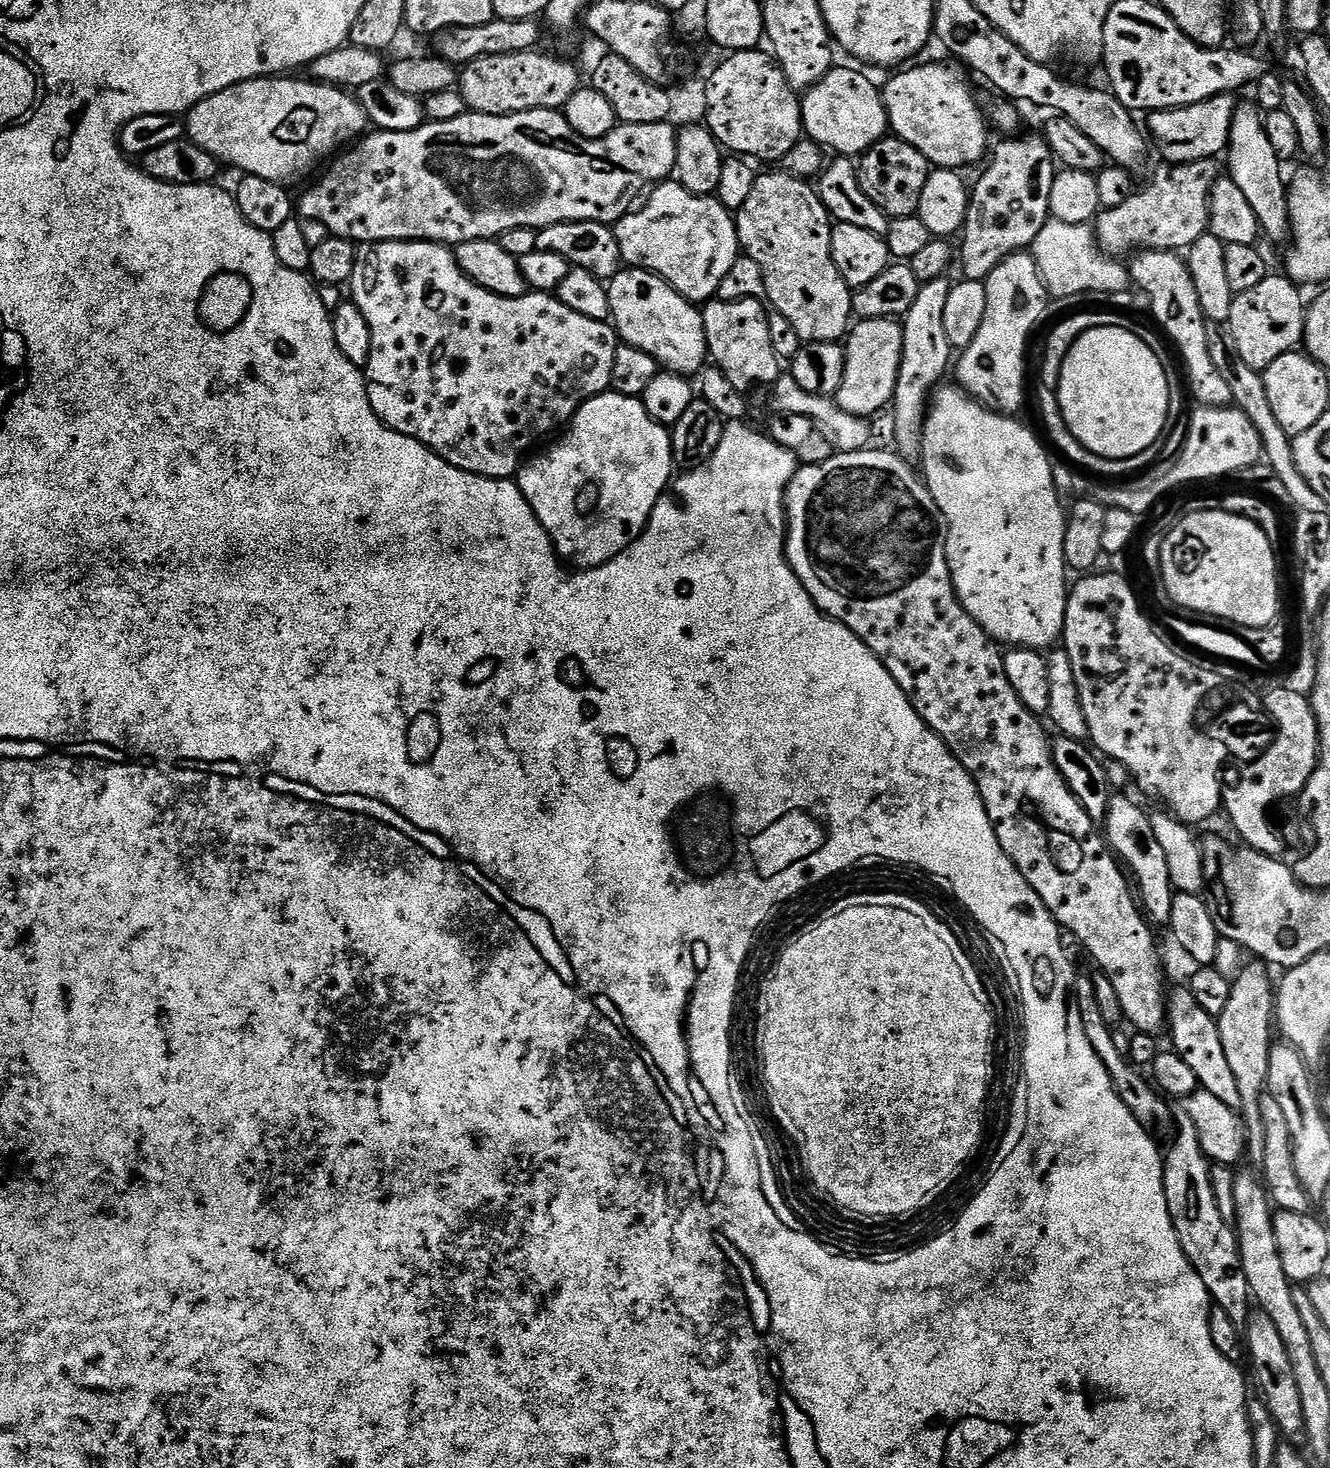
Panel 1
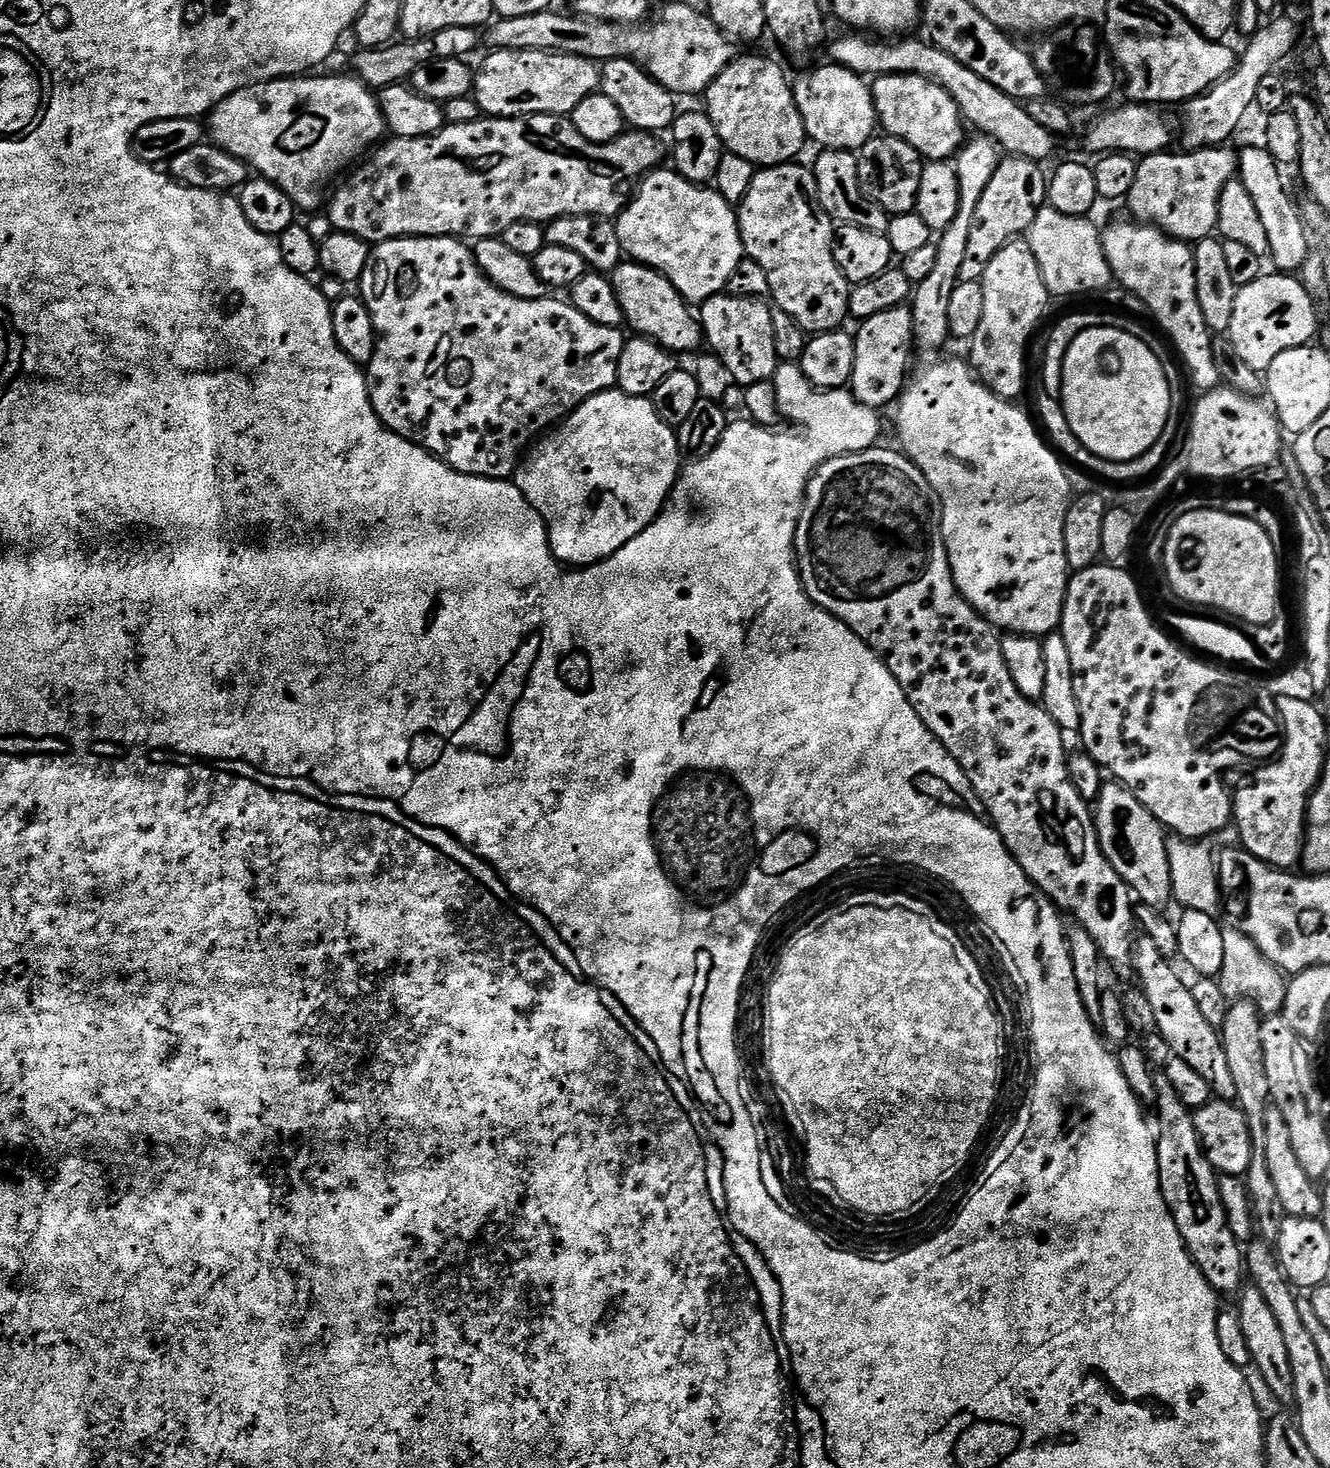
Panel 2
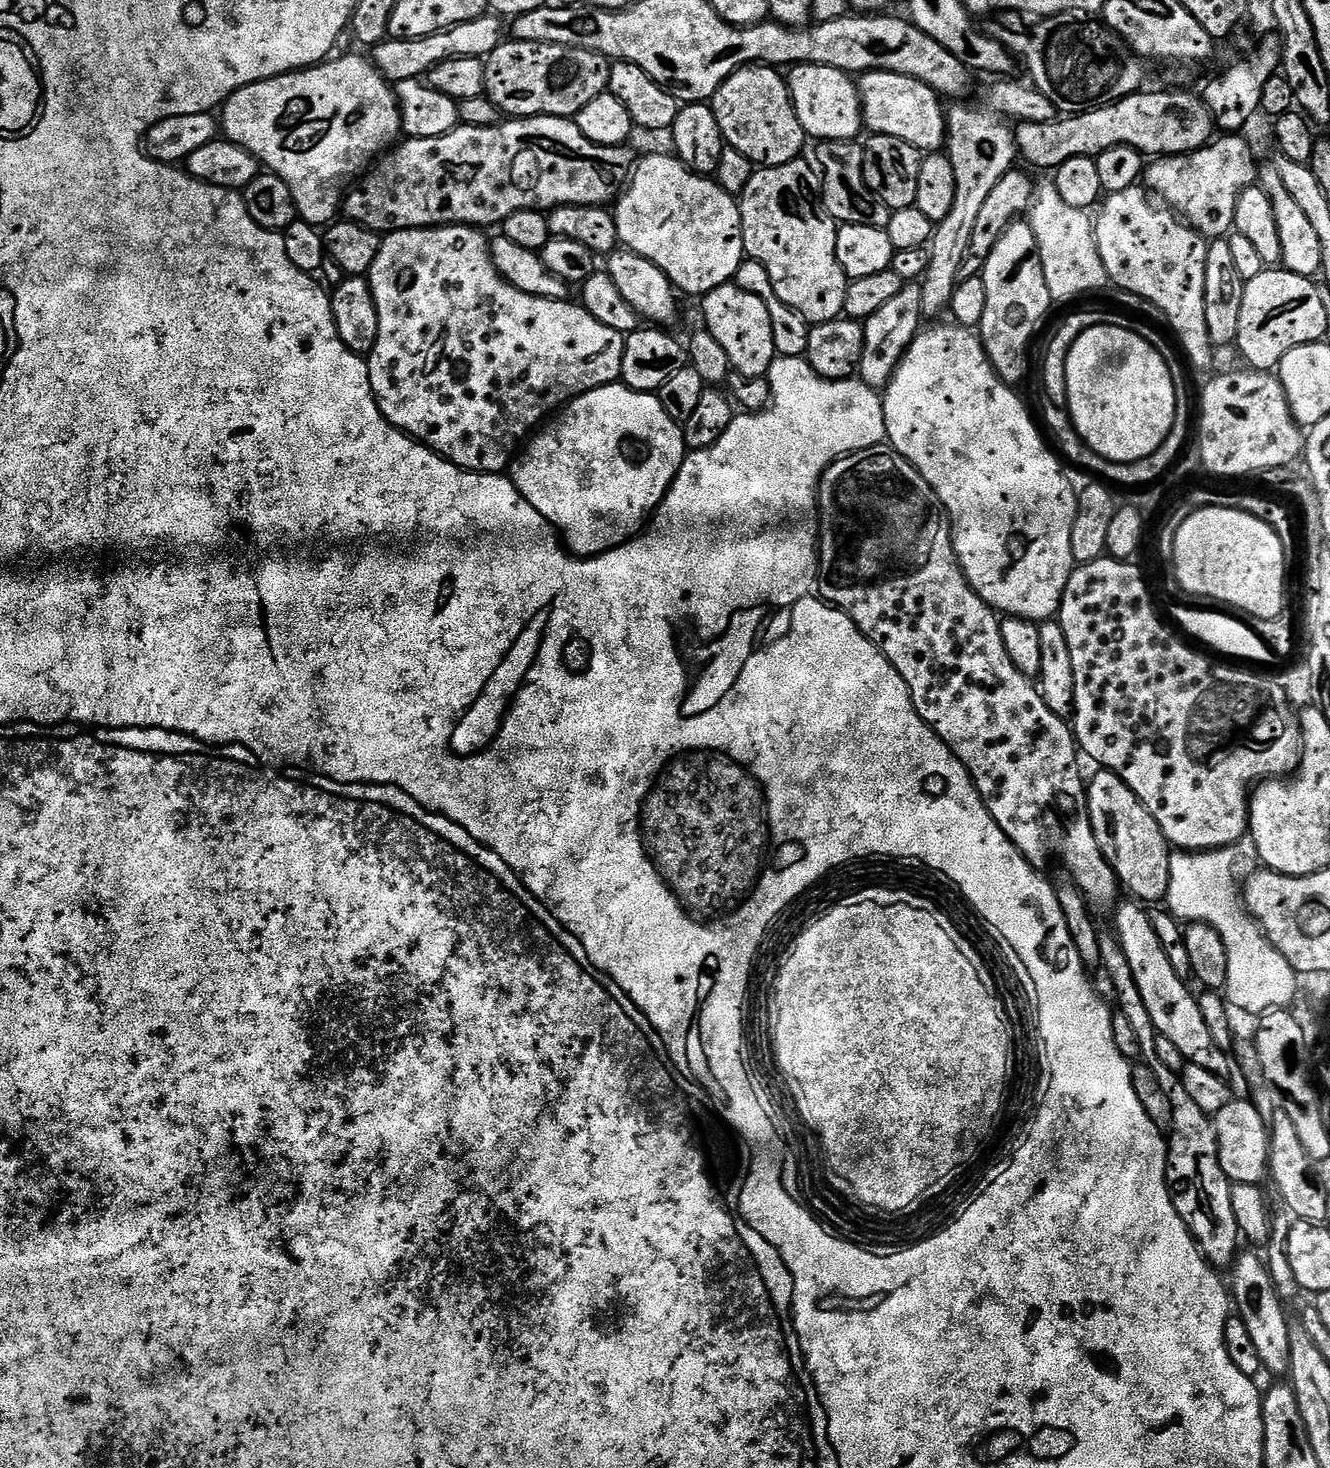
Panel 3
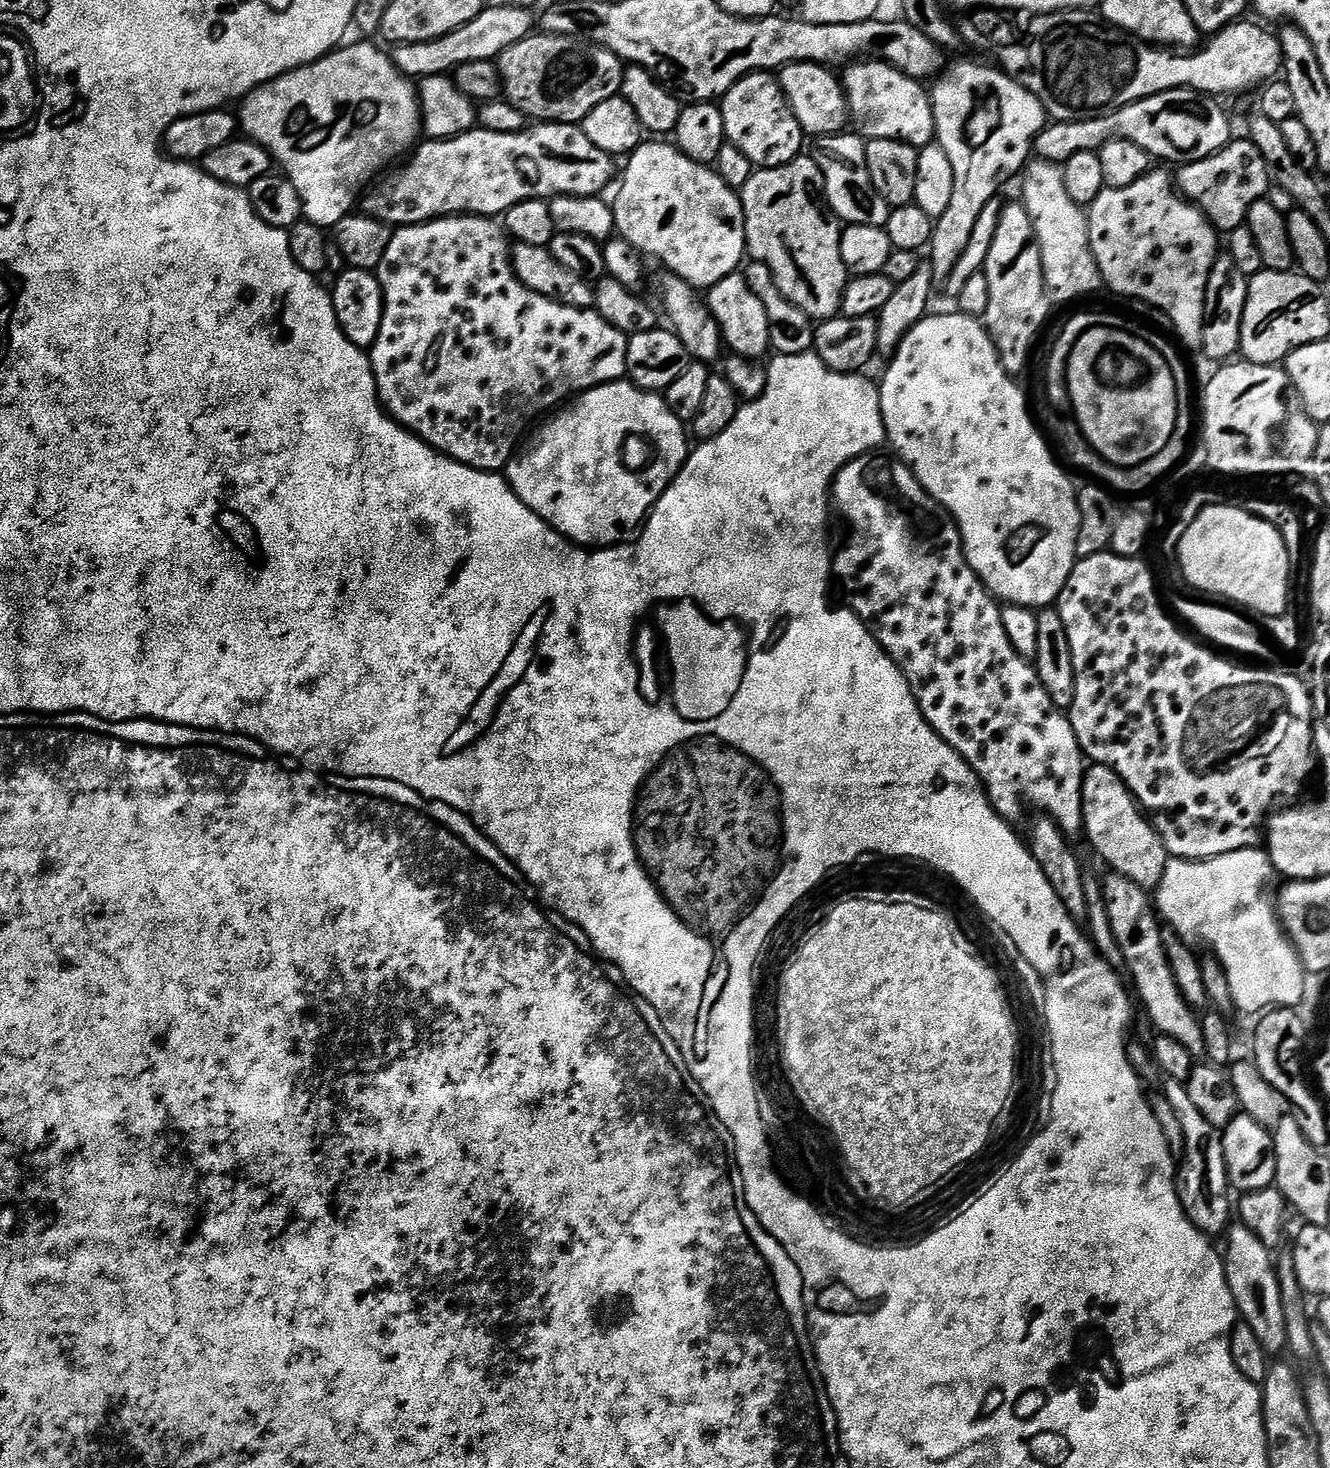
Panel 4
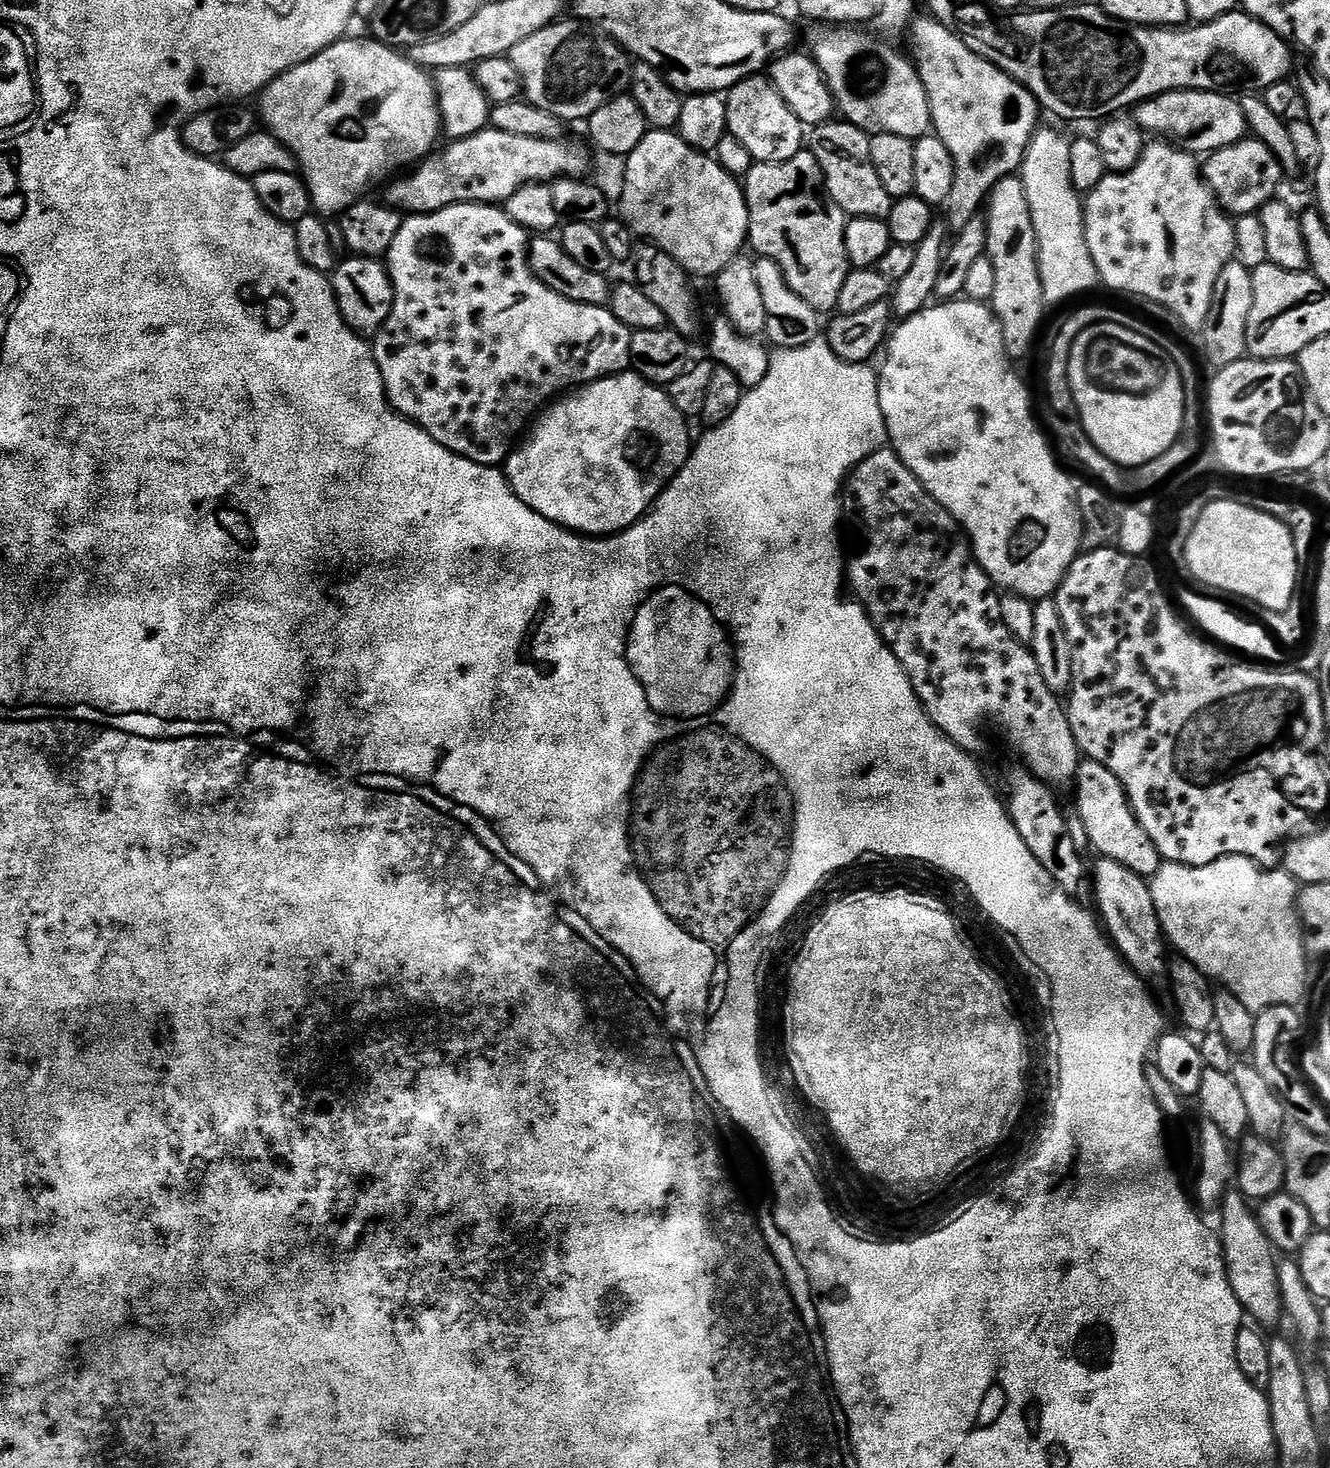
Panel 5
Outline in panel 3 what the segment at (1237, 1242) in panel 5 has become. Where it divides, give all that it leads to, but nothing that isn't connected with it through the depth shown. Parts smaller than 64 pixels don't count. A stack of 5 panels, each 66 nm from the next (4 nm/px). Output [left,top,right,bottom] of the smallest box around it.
[1230,1251,1290,1373]

